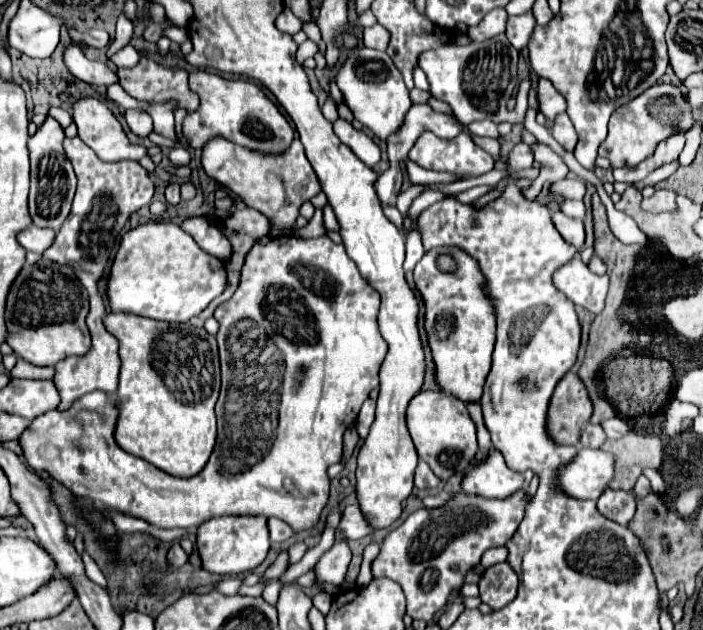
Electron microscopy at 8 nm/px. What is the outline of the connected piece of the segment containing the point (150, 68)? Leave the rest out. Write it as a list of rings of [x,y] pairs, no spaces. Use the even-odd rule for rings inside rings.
[[[140,50],[140,62],[134,68],[118,68],[118,76],[120,76],[122,88],[136,100],[150,102],[150,104],[152,102],[164,104],[174,100],[176,108],[184,108],[188,114],[198,108],[198,96],[188,86],[188,72],[176,66],[164,66],[162,62],[148,58],[146,50]]]

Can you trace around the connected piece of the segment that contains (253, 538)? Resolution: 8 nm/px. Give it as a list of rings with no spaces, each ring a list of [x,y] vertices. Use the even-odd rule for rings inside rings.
[[[220,516],[210,518],[198,528],[196,546],[202,558],[202,566],[216,574],[240,574],[254,570],[268,554],[268,518],[266,516]]]

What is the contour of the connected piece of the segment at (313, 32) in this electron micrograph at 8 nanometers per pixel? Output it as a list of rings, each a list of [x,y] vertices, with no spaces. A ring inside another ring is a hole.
[[[315,22],[304,23],[302,26],[302,30],[310,40],[318,44],[320,51],[325,54],[326,43],[322,39],[321,32],[317,24]]]

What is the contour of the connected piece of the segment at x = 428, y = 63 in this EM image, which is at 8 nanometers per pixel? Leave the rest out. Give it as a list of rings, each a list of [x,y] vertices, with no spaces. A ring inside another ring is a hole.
[[[504,34],[484,42],[472,42],[468,46],[446,44],[434,50],[426,50],[418,56],[418,64],[428,76],[432,96],[448,102],[456,118],[464,126],[468,126],[474,120],[486,120],[486,118],[490,118],[496,124],[522,122],[518,118],[518,112],[510,112],[506,108],[506,102],[510,100],[510,96],[518,86],[516,62],[518,62],[518,50],[508,42]]]

